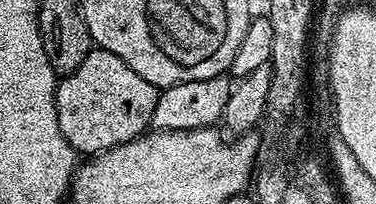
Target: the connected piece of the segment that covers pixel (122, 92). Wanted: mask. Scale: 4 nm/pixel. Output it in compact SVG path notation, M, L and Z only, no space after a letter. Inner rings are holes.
M93 47L90 55L82 59L78 71L59 78L56 87L58 127L62 127L66 143L70 143L77 154L95 155L133 141L145 132L152 124L159 98L156 86L146 83L138 71L130 71L118 55Z

